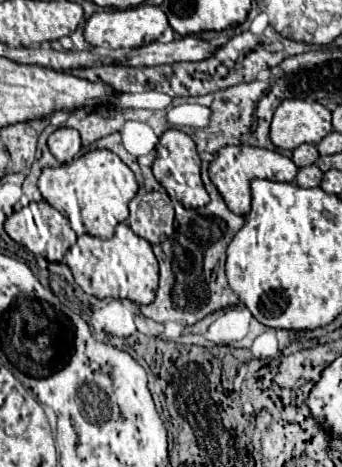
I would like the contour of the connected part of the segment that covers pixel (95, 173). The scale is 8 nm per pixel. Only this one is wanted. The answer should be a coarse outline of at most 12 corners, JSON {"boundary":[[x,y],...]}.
{"boundary":[[96,149],[44,169],[38,189],[76,233],[110,239],[138,183]]}

